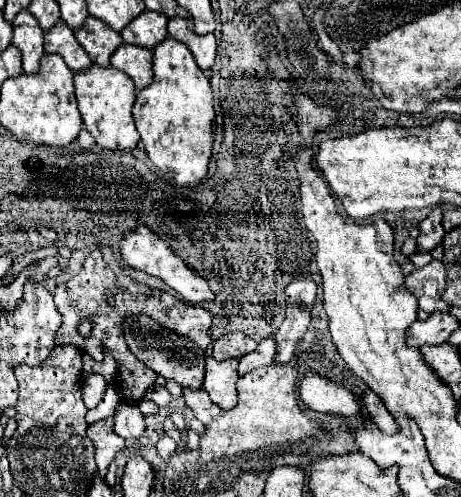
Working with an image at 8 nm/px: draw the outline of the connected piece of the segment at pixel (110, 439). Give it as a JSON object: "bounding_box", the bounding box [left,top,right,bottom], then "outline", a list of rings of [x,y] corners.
{"bounding_box":[87,419,124,477],"outline":[[[107,419],[93,423],[87,429],[87,437],[95,445],[95,461],[97,461],[97,467],[99,467],[99,475],[105,477],[107,469],[109,469],[109,465],[113,461],[113,457],[121,451],[124,439],[113,433],[111,421],[107,421]]]}

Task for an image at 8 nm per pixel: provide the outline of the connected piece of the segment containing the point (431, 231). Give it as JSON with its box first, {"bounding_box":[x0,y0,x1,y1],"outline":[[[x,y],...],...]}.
{"bounding_box":[417,207,445,253],"outline":[[[435,207],[431,215],[419,223],[419,237],[417,237],[417,253],[427,253],[431,251],[437,243],[441,243],[445,231],[441,227],[441,217],[443,209]]]}

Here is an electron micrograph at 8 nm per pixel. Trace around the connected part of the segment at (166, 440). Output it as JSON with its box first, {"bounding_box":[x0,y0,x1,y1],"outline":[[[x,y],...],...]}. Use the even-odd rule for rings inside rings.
{"bounding_box":[157,435,177,459],"outline":[[[163,435],[159,441],[157,441],[157,451],[161,455],[161,459],[167,459],[169,455],[173,455],[177,449],[177,443],[169,437],[169,435]]]}

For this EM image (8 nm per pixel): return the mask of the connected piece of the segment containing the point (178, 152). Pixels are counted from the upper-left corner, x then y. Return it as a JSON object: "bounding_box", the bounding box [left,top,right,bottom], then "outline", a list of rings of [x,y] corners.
{"bounding_box":[133,37,213,185],"outline":[[[167,37],[153,49],[153,81],[137,93],[133,117],[151,163],[171,173],[178,185],[197,183],[207,175],[213,149],[213,95],[187,45]]]}

